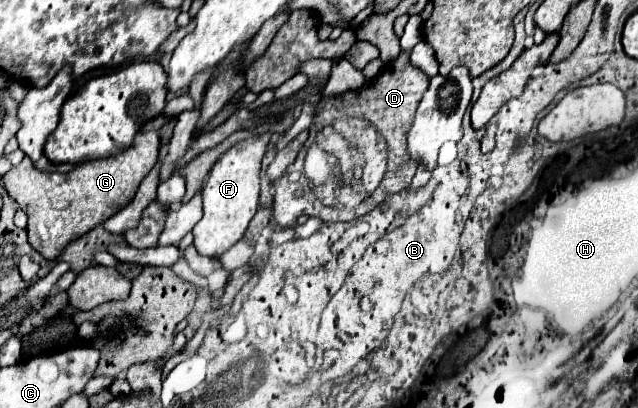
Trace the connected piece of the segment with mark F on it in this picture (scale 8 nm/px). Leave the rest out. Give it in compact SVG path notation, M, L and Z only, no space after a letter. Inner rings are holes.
M259 135L247 141L241 141L227 149L219 161L211 167L205 185L203 185L203 217L193 227L193 247L199 255L221 257L227 249L231 249L245 233L249 221L257 213L259 207L259 171L261 157L265 153L265 145L269 143L269 135Z

